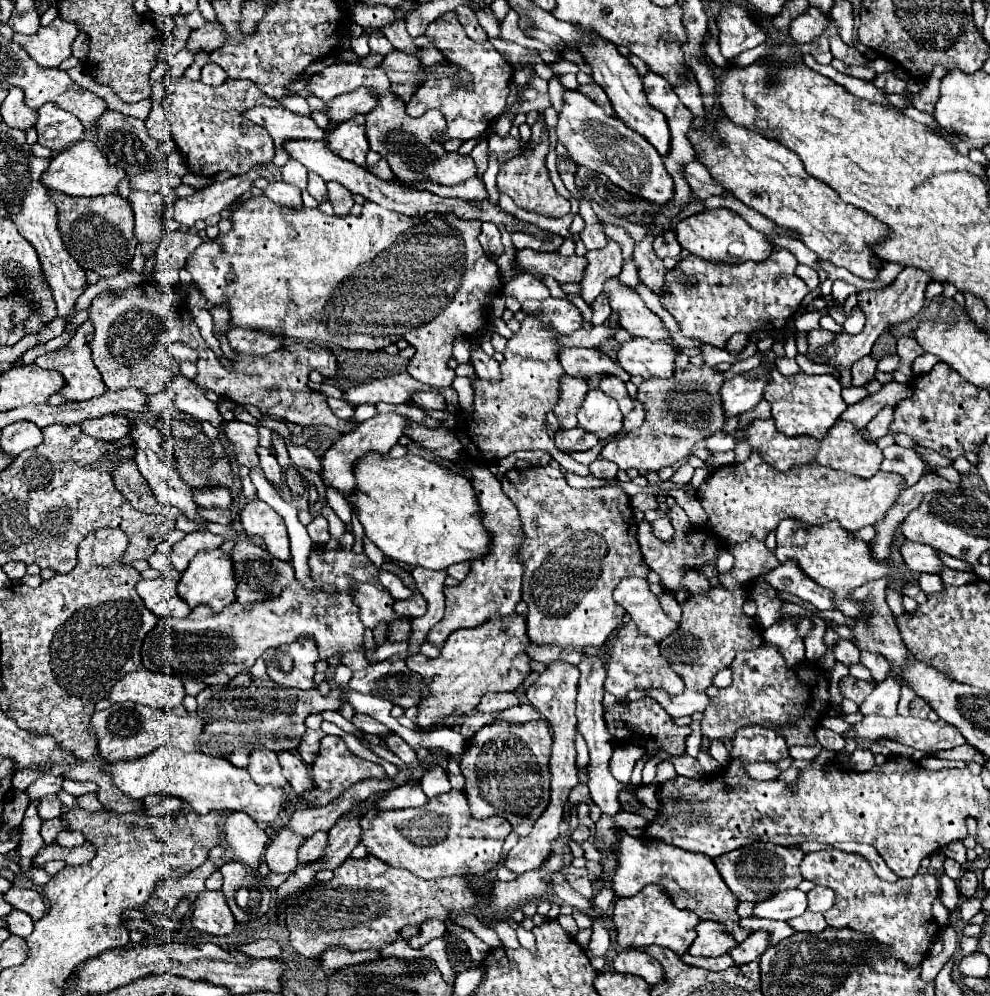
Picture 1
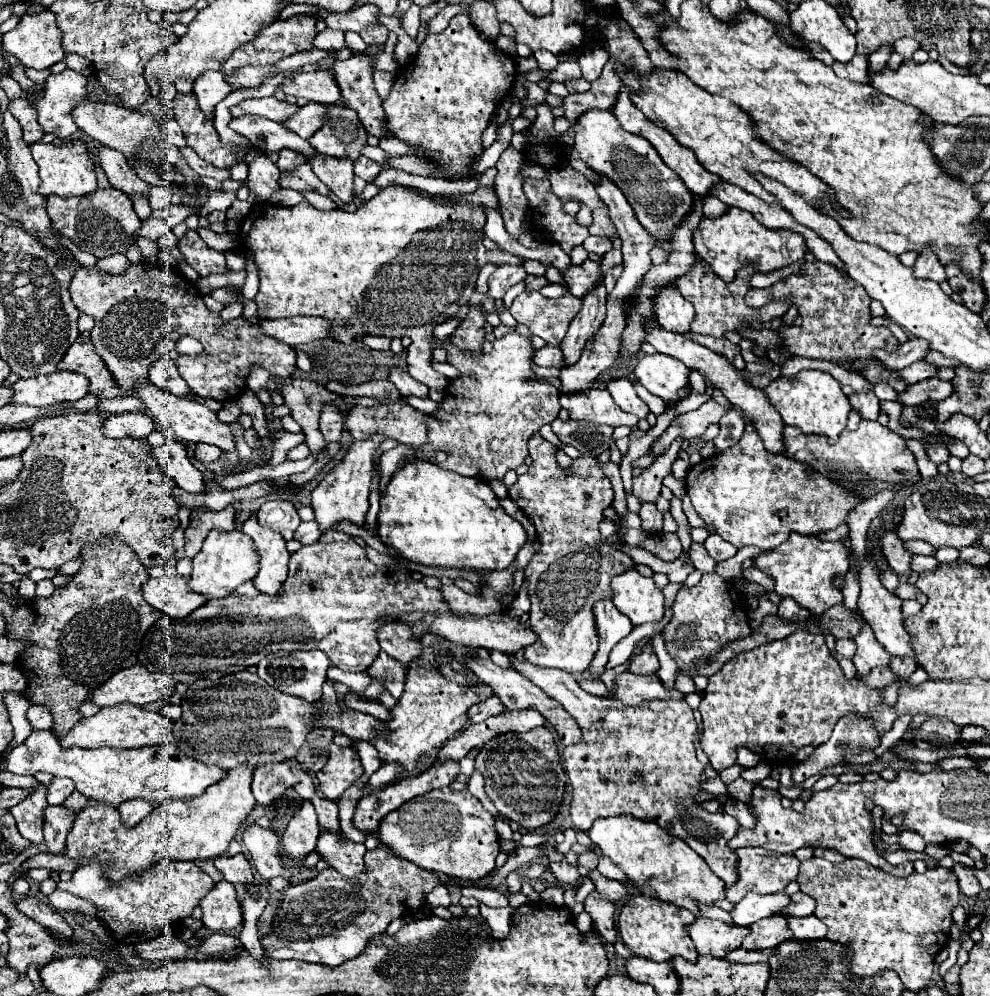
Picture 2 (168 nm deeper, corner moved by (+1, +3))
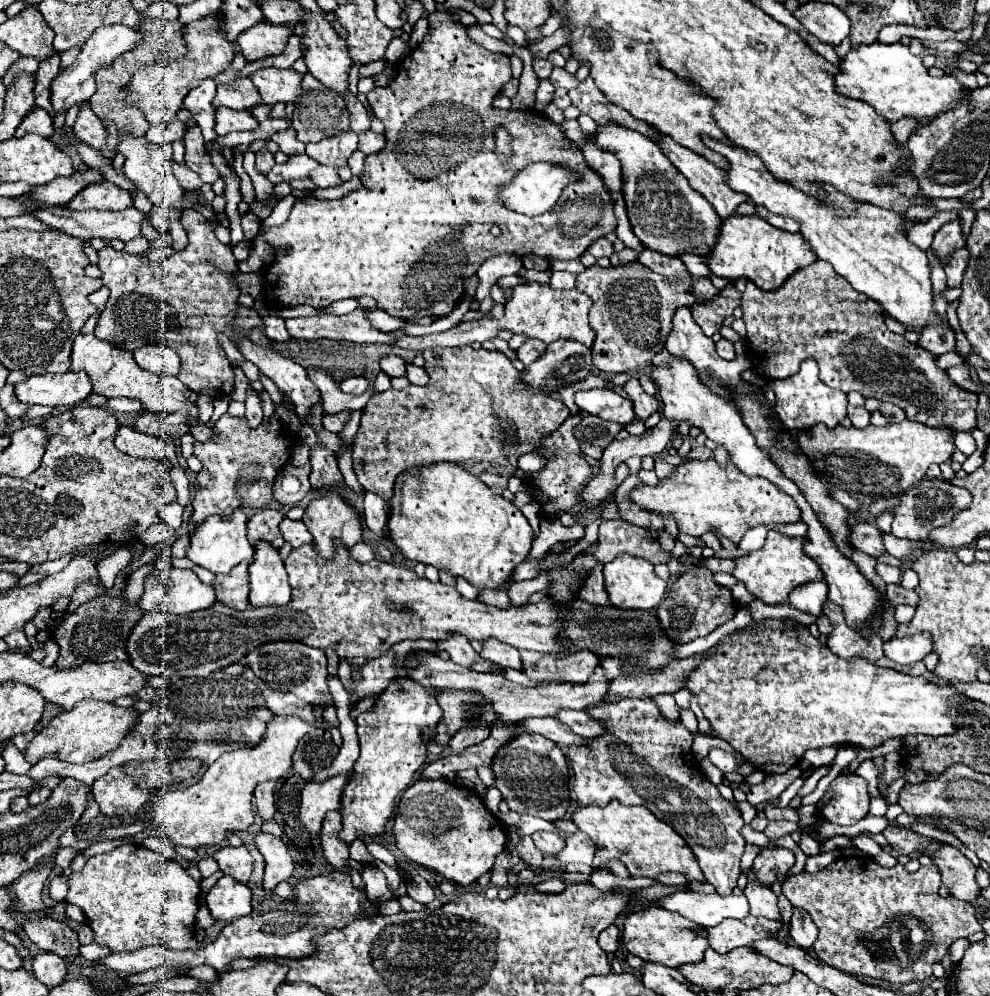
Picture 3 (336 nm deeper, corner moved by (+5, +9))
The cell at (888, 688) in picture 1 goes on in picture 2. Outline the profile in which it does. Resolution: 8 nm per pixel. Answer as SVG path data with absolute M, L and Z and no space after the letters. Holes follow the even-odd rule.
M894 656L894 658L890 660L890 668L892 668L894 674L900 676L900 680L908 680L910 674L918 668L918 662L916 662L914 658L910 658L910 656L906 656L906 658Z

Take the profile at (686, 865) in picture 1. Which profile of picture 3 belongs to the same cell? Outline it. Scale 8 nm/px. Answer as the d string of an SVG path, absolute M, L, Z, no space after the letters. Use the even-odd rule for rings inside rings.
M612 800L604 808L588 806L588 808L576 810L572 814L572 822L584 834L588 834L596 844L594 868L598 868L600 864L606 864L612 858L618 858L626 864L630 876L658 878L660 874L666 874L666 872L678 872L686 876L688 884L704 882L704 874L696 864L696 856L692 856L692 850L688 848L684 838L678 836L668 824L658 820L648 808L624 806L618 800Z

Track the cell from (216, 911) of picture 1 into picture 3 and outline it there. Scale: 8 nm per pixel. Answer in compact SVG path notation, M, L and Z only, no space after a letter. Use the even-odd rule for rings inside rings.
M222 876L206 894L210 916L222 922L232 922L236 918L248 916L252 912L250 900L250 888L246 884L240 884L232 876Z

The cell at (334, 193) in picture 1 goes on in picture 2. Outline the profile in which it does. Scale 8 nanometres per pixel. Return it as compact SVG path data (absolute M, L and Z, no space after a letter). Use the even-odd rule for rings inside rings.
M314 154L310 158L310 166L316 176L344 202L352 202L352 160L348 158L332 158L324 154Z

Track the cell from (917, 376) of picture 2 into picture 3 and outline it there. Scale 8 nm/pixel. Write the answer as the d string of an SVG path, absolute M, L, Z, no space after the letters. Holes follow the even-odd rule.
M946 352L942 356L936 356L936 366L946 370L946 368L952 368L952 366L958 366L962 364L962 358L956 354L956 352Z

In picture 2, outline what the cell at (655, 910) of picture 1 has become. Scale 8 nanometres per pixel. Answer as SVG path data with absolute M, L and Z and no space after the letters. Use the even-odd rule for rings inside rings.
M636 894L626 902L626 906L620 912L618 932L622 936L622 942L632 950L634 956L642 956L654 962L670 962L672 958L680 956L688 962L696 962L698 960L696 946L692 938L688 938L688 934L684 932L684 926L692 924L694 920L696 920L694 914L676 904Z

